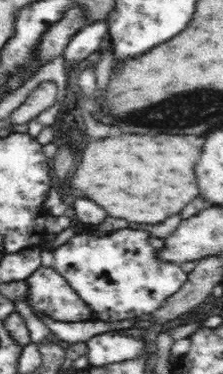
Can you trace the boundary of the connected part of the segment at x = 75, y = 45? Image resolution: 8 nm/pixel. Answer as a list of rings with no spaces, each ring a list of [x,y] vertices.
[[[107,19],[92,22],[79,30],[70,40],[63,54],[67,73],[77,63],[87,58],[91,52],[99,52],[99,48],[102,49],[108,42],[109,35],[110,30]]]

